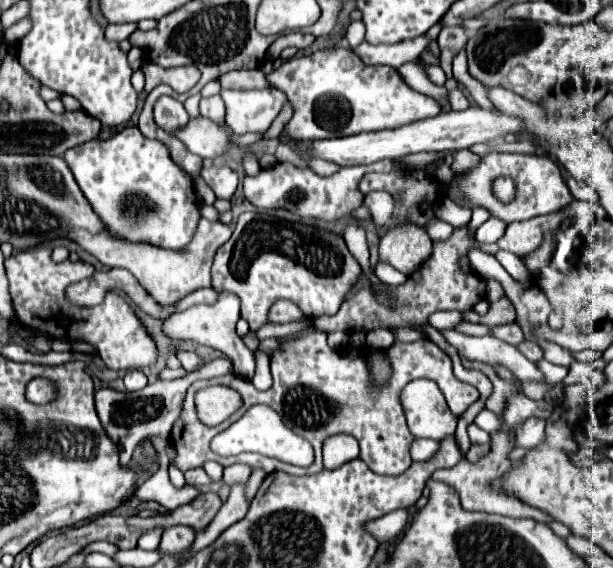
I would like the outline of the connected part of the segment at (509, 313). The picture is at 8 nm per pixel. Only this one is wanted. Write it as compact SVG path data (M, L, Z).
M502 296L496 302L490 302L488 312L482 316L482 322L488 326L498 326L498 324L512 324L516 322L516 310L512 306L512 302Z

